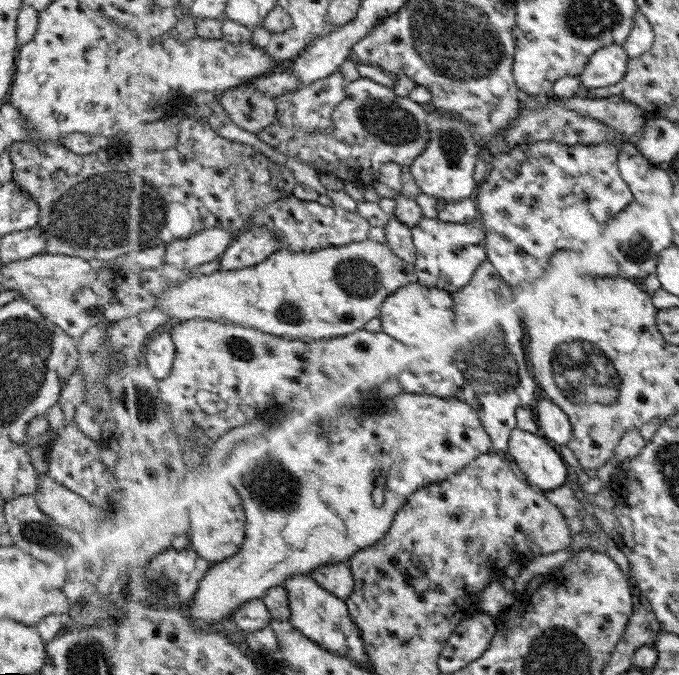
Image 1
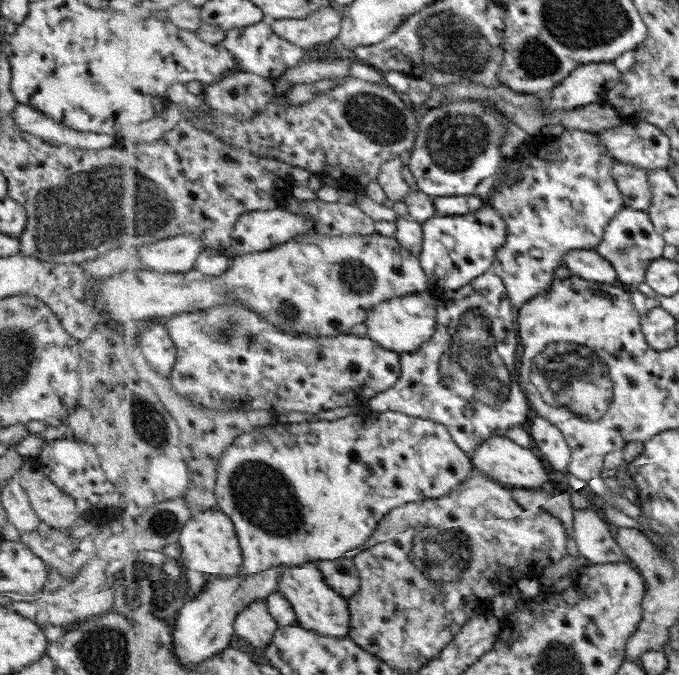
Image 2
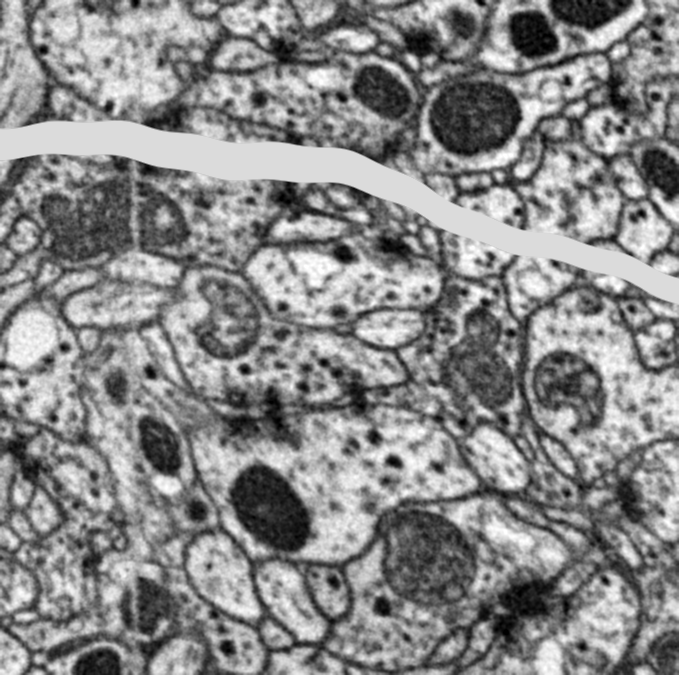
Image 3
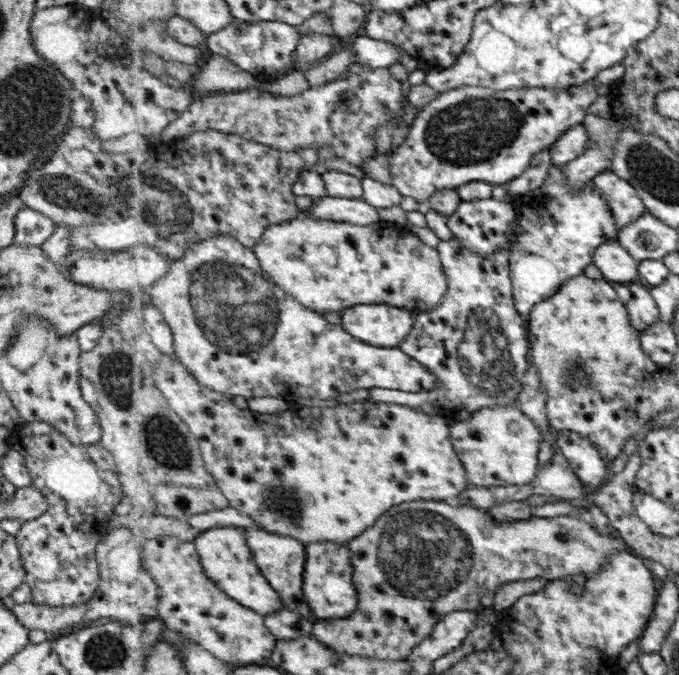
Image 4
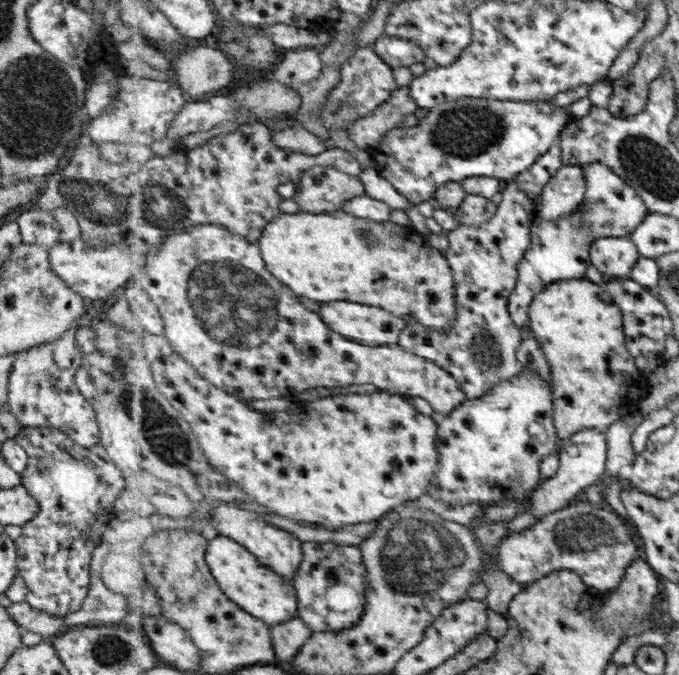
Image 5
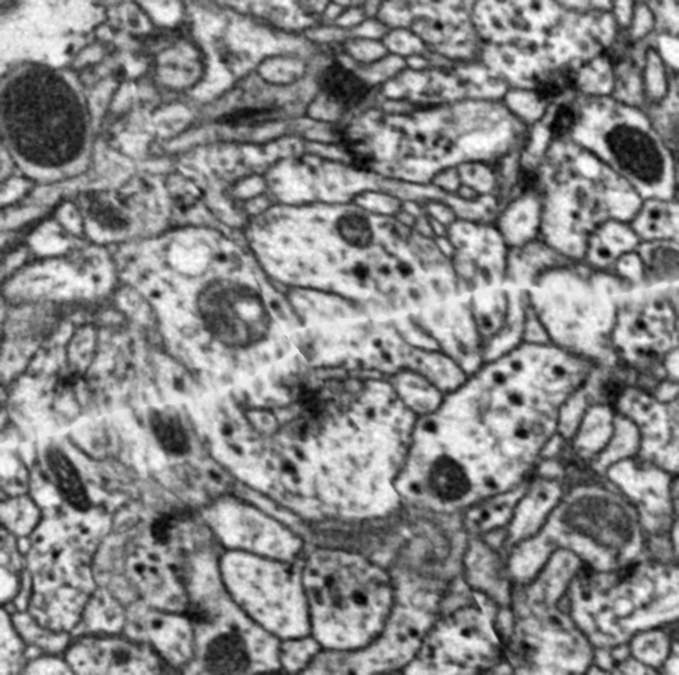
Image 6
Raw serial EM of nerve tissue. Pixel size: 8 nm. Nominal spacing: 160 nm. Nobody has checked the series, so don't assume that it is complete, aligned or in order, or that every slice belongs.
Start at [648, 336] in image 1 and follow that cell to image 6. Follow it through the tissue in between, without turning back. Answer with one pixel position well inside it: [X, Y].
[581, 315]

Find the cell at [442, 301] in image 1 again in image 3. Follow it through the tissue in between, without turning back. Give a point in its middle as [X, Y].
[390, 329]

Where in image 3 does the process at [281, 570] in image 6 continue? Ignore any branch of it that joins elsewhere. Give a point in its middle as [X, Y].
[222, 572]

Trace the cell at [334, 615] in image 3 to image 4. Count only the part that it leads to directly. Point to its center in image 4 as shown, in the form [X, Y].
[324, 560]

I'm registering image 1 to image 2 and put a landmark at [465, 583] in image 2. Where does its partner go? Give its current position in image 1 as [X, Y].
[459, 584]

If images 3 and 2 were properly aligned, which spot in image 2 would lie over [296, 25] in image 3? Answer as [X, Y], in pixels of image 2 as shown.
[286, 54]

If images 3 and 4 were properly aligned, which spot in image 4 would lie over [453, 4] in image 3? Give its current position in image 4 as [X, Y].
[451, 22]

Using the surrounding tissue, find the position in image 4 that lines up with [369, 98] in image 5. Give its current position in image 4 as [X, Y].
[369, 98]

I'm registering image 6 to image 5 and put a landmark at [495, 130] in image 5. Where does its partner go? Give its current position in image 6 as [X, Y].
[485, 122]

